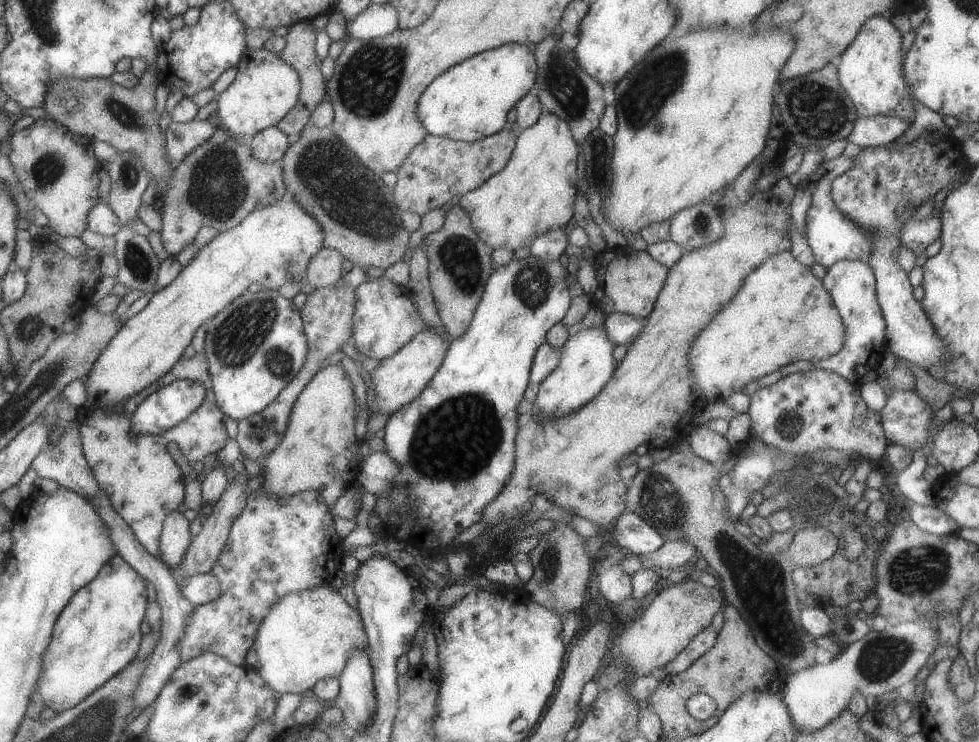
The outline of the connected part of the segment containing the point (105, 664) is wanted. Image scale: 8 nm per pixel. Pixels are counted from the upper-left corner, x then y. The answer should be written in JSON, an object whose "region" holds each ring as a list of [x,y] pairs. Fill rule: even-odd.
{"region":[[[114,555],[102,566],[98,576],[71,598],[55,622],[50,644],[43,654],[42,670],[36,688],[46,708],[58,713],[72,708],[134,661],[142,642],[140,626],[146,616],[147,604],[148,592],[144,578],[120,555]]]}

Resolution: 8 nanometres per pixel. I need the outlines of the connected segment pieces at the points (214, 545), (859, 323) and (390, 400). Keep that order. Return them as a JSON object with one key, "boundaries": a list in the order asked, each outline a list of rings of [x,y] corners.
{"boundaries":[[[[238,474],[234,483],[231,483],[229,491],[223,492],[219,501],[213,506],[213,512],[210,516],[203,517],[201,532],[193,538],[190,546],[187,548],[184,560],[172,570],[173,577],[177,580],[179,588],[185,584],[185,581],[197,574],[210,573],[214,568],[216,561],[222,554],[222,549],[227,545],[228,533],[230,532],[234,519],[242,512],[246,498],[243,494],[248,496],[247,481],[249,477],[244,474]]],[[[842,259],[828,268],[823,285],[830,292],[845,324],[845,341],[840,352],[822,360],[812,361],[811,368],[838,373],[850,384],[856,385],[866,372],[878,370],[888,352],[886,321],[877,299],[875,274],[867,261]]],[[[426,327],[414,335],[398,352],[381,360],[379,367],[371,374],[372,386],[376,390],[373,413],[388,412],[390,416],[401,406],[412,402],[430,384],[432,378],[447,356],[449,344],[433,327]]]]}

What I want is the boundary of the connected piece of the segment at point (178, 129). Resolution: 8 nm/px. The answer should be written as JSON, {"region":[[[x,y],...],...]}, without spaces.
{"region":[[[194,119],[179,123],[171,121],[165,132],[165,151],[170,164],[176,168],[197,146],[207,141],[216,130],[210,122]]]}

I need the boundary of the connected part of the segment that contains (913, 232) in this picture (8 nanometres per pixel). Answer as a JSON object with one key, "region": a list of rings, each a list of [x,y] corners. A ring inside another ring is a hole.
{"region":[[[911,211],[911,216],[902,225],[901,228],[901,239],[903,244],[908,247],[916,256],[924,253],[926,247],[942,238],[943,225],[940,218],[930,215],[926,220],[922,222],[914,220],[914,211]]]}

